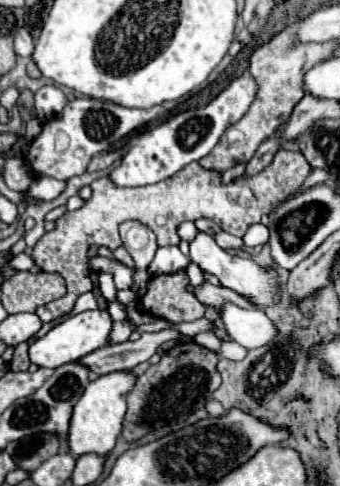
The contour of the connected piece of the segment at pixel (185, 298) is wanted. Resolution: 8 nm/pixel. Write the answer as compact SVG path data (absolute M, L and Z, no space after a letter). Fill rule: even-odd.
M178 271L172 275L152 277L148 283L148 293L142 303L148 311L156 313L166 321L194 321L204 317L206 307L188 289L186 273Z

